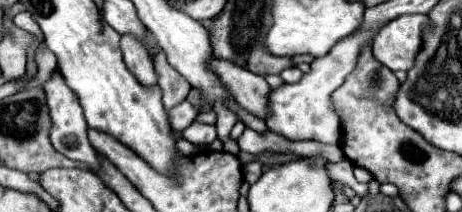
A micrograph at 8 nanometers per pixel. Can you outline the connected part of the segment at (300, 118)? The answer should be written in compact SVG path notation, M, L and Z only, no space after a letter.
M359 30L357 34L341 38L329 54L315 58L311 70L295 84L285 84L271 92L271 118L267 126L271 132L285 136L287 140L319 140L325 144L339 144L339 118L331 106L331 94L343 84L347 74L353 72L361 50L371 44L379 30Z

